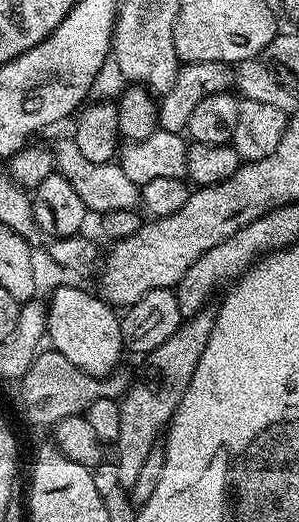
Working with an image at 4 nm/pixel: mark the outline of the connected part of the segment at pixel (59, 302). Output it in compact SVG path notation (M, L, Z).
M60 287L48 304L47 342L51 350L62 353L66 361L78 365L91 375L110 375L121 366L120 355L125 354L120 328L121 316L111 303L105 303L99 294L83 291L80 287Z

